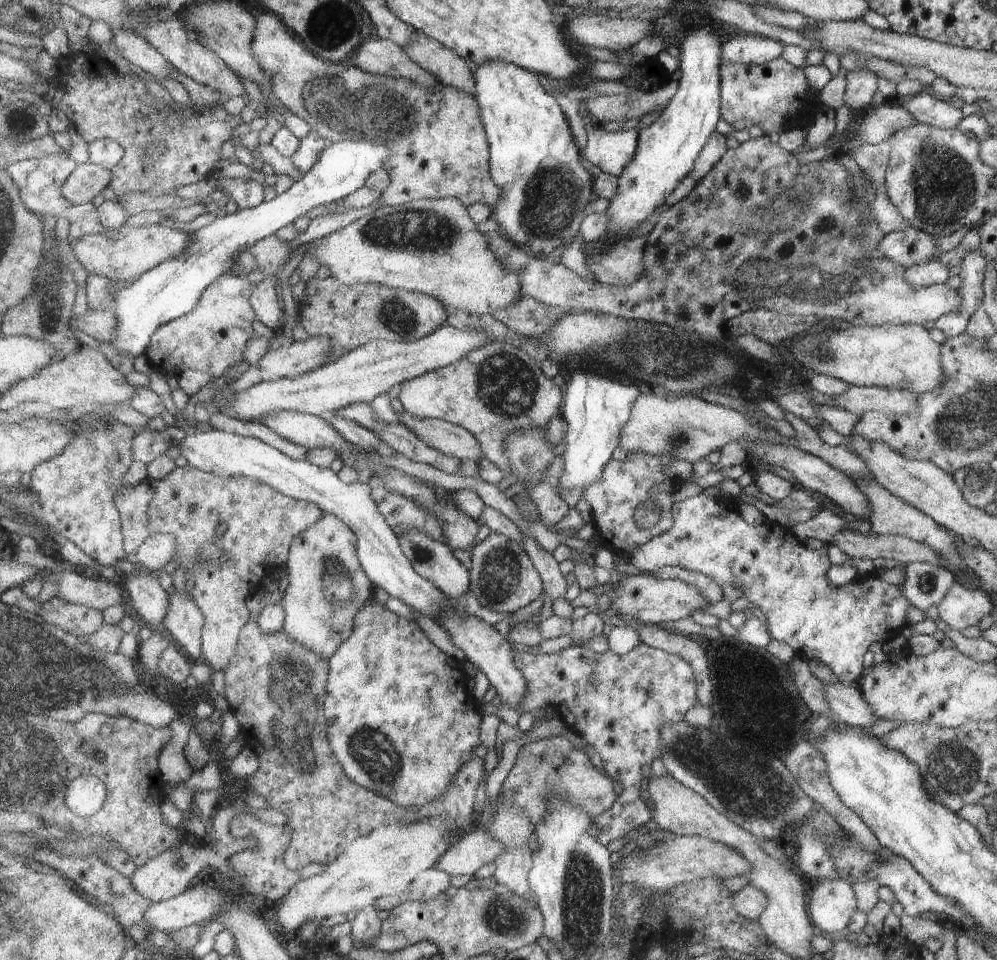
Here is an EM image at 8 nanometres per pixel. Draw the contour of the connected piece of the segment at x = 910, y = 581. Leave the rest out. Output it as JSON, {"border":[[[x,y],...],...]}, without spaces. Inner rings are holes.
{"border":[[[910,563],[905,568],[903,593],[911,606],[928,610],[940,604],[955,580],[955,576],[940,565]]]}

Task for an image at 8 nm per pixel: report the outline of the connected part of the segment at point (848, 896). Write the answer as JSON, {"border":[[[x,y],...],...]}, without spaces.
{"border":[[[840,879],[822,882],[807,893],[807,911],[817,931],[835,938],[858,910],[852,885]]]}

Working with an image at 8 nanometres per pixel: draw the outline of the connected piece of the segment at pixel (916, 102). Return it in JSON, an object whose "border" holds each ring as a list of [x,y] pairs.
{"border":[[[921,92],[915,96],[906,96],[902,106],[915,116],[918,123],[924,123],[943,131],[958,129],[958,123],[963,119],[961,109],[954,107],[950,103],[938,100],[936,97],[931,96],[930,92]]]}

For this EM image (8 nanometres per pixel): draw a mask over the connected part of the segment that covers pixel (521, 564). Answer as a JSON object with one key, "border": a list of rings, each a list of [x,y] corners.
{"border":[[[495,532],[472,550],[471,590],[477,600],[496,612],[515,615],[544,594],[545,586],[532,557],[517,540]]]}

